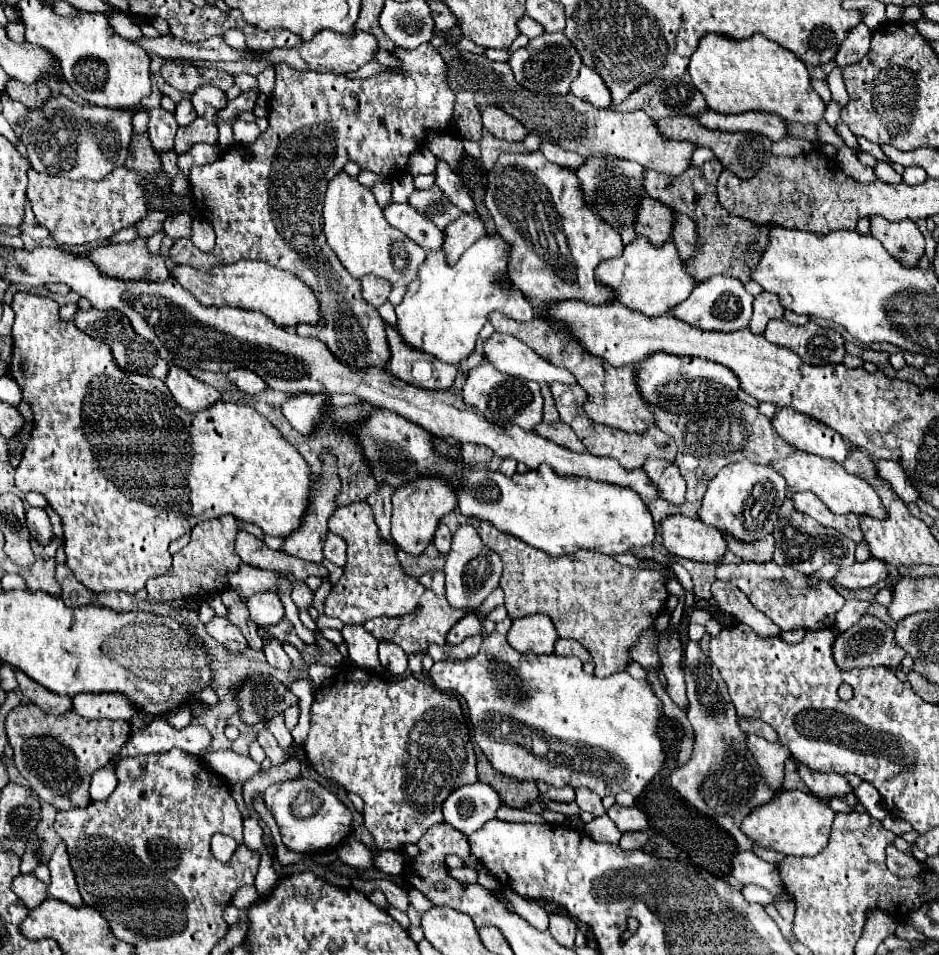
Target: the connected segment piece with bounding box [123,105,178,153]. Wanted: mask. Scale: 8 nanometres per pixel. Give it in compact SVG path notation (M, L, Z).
M134 105L133 107L123 109L133 111L134 113L136 113L136 110L141 109L149 111L151 121L149 121L147 133L149 133L149 139L151 139L151 143L153 143L153 149L155 149L157 153L161 153L161 151L171 151L171 149L173 149L174 138L178 129L177 121L175 121L173 113L169 113L169 111L161 109L161 107L151 109L151 107L136 107L136 105Z

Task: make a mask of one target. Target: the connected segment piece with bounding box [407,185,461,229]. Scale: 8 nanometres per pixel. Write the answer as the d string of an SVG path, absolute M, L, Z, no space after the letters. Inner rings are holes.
M433 185L427 191L413 191L407 201L415 209L425 213L439 229L445 229L449 223L453 223L461 215L461 209L453 207L451 201L441 193L437 185Z

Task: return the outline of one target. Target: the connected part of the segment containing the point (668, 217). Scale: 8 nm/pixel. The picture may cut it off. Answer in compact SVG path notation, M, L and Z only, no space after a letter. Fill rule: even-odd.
M645 197L637 211L635 231L639 235L649 237L653 245L663 245L671 241L671 229L673 229L673 209L657 199Z

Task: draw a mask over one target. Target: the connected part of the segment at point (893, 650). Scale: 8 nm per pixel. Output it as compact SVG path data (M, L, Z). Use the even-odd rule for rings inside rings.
M863 615L857 625L841 633L833 645L833 657L841 669L861 669L861 667L899 667L907 653L895 641L895 629L889 623L883 623L875 615Z

